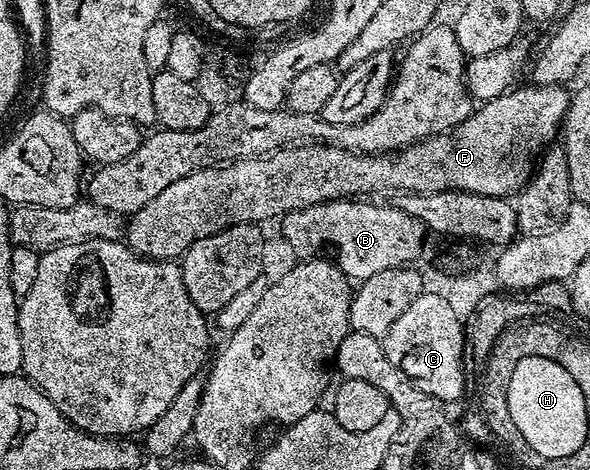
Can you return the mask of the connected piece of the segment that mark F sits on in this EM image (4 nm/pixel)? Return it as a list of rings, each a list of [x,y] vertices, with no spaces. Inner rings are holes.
[[[542,83],[539,85],[517,85],[512,90],[507,91],[505,95],[494,97],[489,103],[480,103],[473,110],[470,117],[466,117],[466,121],[462,121],[451,131],[443,131],[440,135],[431,135],[429,139],[424,139],[420,143],[412,143],[408,147],[404,147],[400,151],[390,151],[387,153],[357,153],[348,151],[344,147],[337,147],[330,143],[322,143],[319,141],[304,141],[299,145],[285,145],[279,151],[272,152],[271,155],[261,155],[259,157],[245,157],[223,165],[207,167],[206,169],[198,169],[194,173],[190,173],[190,177],[182,177],[178,181],[174,181],[174,185],[166,185],[166,189],[162,189],[162,193],[158,193],[158,197],[154,197],[154,201],[146,201],[146,205],[142,209],[135,211],[126,223],[126,242],[137,255],[146,259],[159,259],[161,261],[176,261],[183,256],[190,245],[194,245],[194,241],[198,241],[202,237],[210,237],[214,233],[224,231],[227,227],[233,227],[239,223],[263,224],[263,219],[272,219],[275,217],[283,217],[292,210],[306,209],[307,206],[320,202],[329,202],[331,199],[351,199],[353,197],[368,197],[371,191],[396,191],[395,193],[434,193],[435,191],[469,191],[470,193],[478,193],[479,195],[499,195],[501,197],[512,197],[519,192],[520,188],[528,182],[534,171],[534,164],[537,162],[538,156],[553,142],[552,139],[561,134],[564,115],[568,111],[570,102],[569,88],[564,85],[554,83]]]

